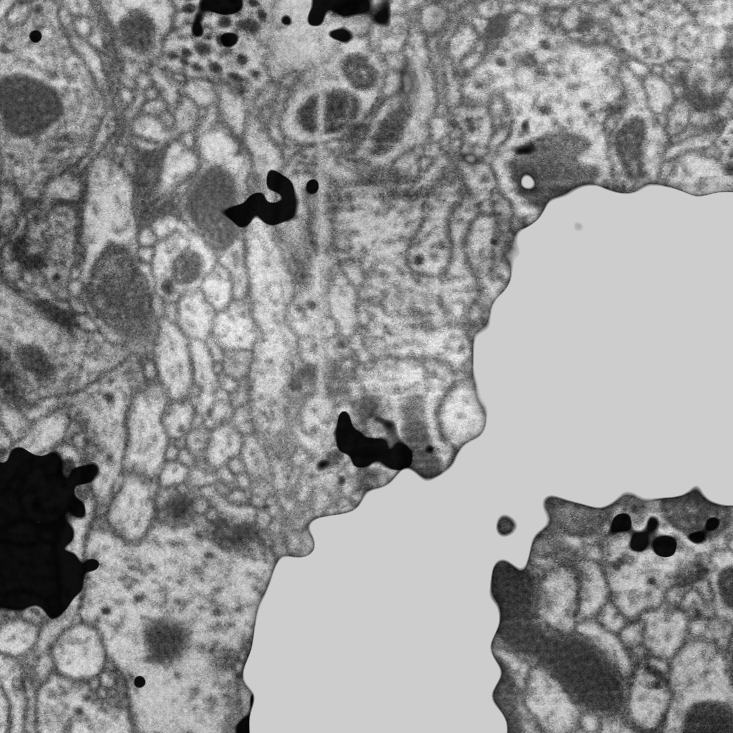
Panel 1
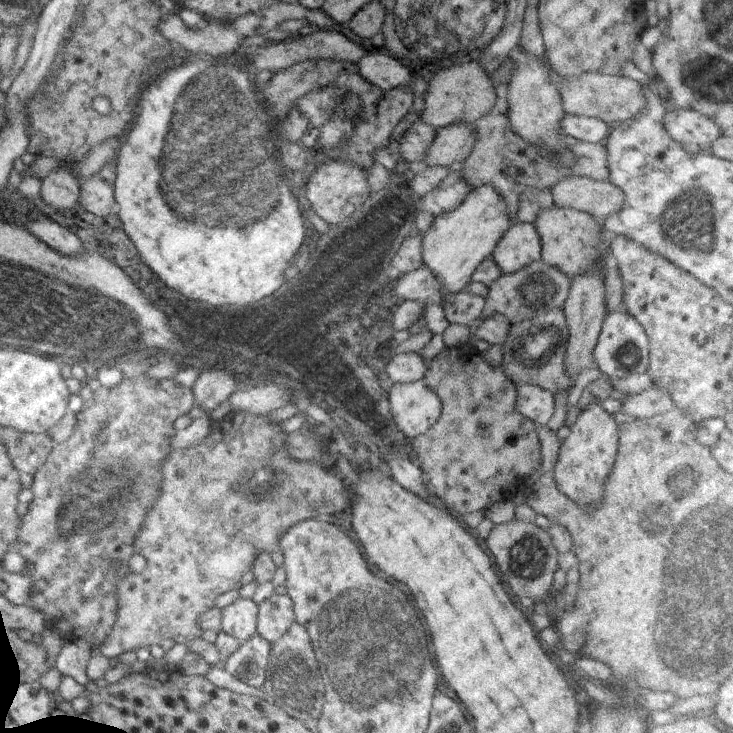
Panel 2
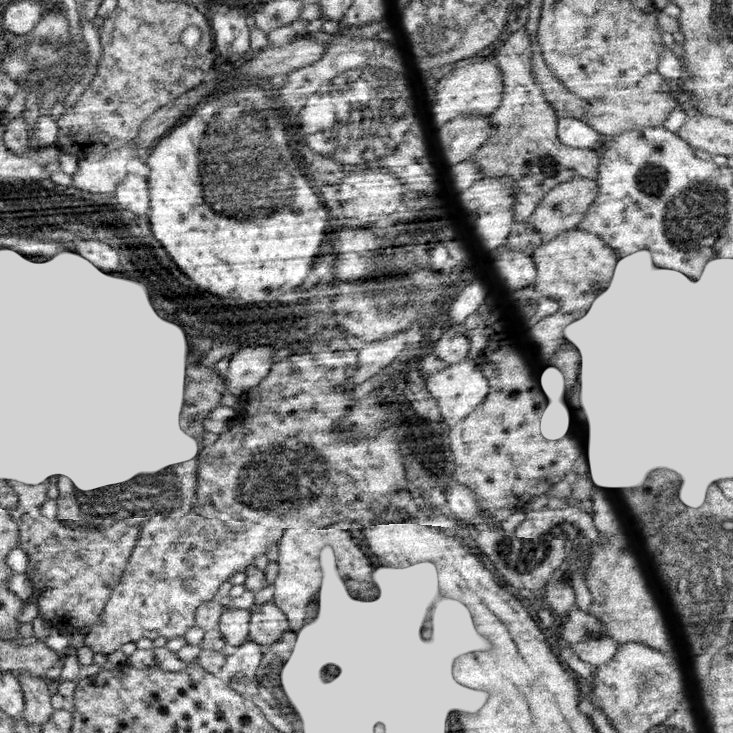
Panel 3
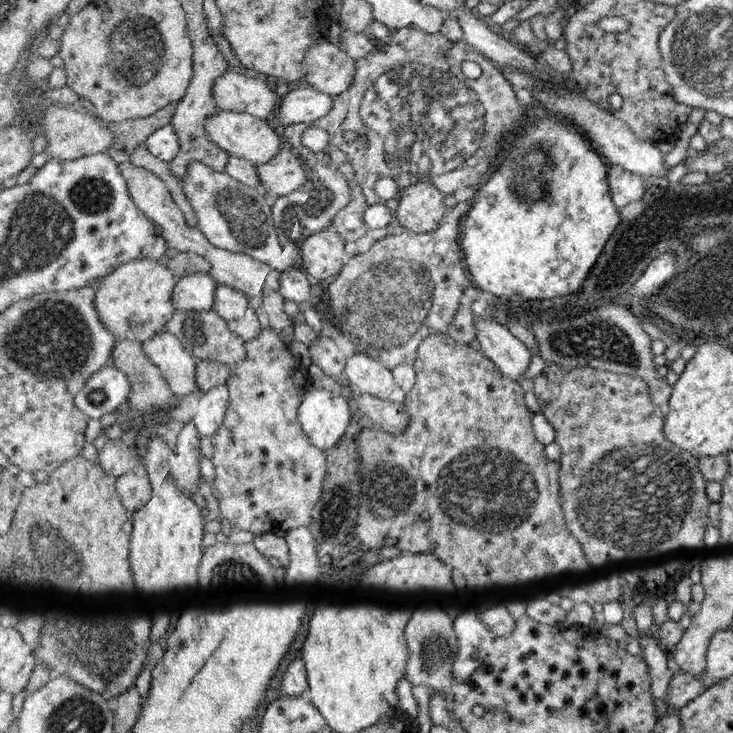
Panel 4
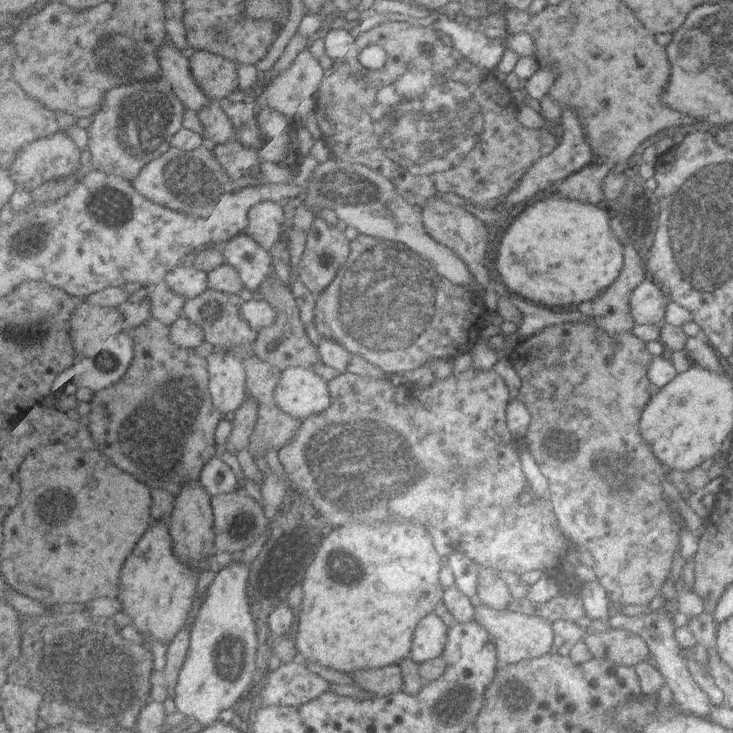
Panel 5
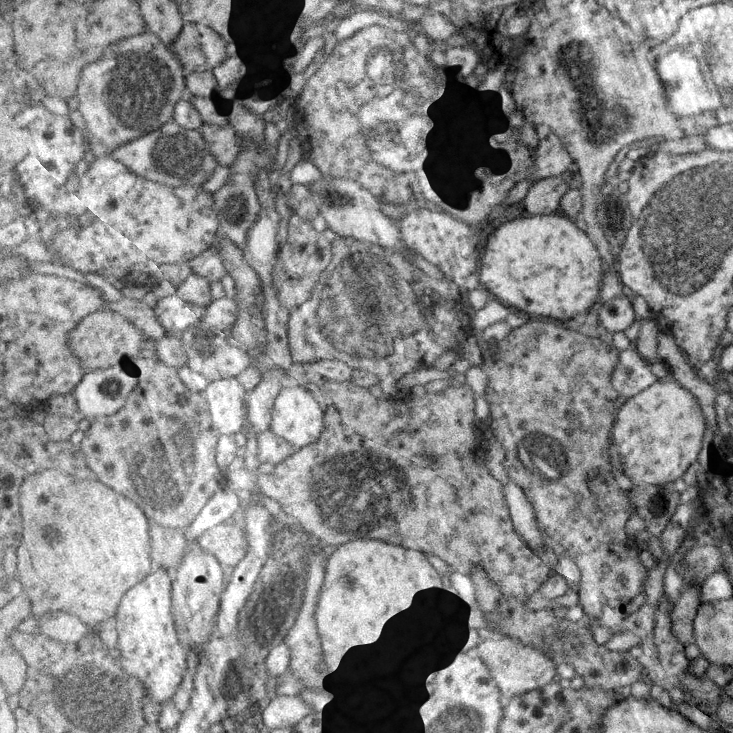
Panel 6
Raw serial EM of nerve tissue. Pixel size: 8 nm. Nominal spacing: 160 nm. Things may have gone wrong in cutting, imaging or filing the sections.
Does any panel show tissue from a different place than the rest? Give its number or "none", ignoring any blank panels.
1

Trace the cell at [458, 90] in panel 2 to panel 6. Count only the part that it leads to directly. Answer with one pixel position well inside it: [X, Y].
[201, 49]

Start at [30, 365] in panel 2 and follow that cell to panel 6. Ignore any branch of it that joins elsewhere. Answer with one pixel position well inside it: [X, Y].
[659, 433]

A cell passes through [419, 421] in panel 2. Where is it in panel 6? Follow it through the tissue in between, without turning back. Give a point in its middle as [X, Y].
[297, 418]

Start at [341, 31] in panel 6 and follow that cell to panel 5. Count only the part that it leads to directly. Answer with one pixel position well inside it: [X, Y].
[485, 53]

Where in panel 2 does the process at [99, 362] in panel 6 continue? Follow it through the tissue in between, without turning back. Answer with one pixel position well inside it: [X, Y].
[571, 242]

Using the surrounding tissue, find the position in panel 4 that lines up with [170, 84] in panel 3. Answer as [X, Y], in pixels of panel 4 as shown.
[601, 79]

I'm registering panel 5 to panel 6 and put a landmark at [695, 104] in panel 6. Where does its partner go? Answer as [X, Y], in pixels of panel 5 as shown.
[718, 101]

